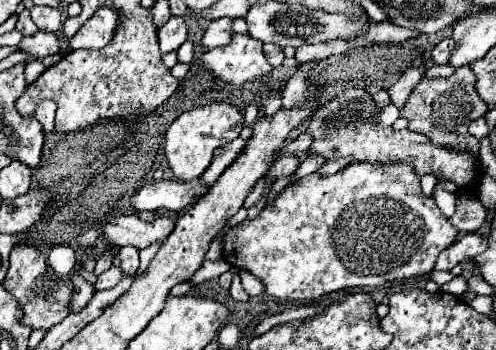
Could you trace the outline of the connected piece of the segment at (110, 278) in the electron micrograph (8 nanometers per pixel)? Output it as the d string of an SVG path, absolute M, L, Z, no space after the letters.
M111 267L111 269L103 271L103 273L97 277L95 289L97 289L97 291L101 291L101 289L111 289L111 287L115 287L115 285L119 283L121 275L123 275L121 267Z

